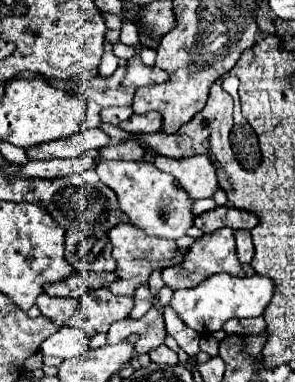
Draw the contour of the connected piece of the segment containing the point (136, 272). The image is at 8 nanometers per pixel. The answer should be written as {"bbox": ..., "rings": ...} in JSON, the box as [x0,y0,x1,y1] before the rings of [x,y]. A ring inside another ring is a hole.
{"bbox":[105,224,185,296],"rings":[[[119,224],[119,226],[111,228],[109,240],[113,244],[113,258],[117,260],[117,270],[106,273],[105,280],[109,284],[109,290],[117,296],[133,296],[139,286],[147,284],[153,270],[177,266],[183,262],[183,256],[185,256],[185,252],[181,248],[177,248],[177,244],[173,240],[151,238],[143,230],[135,228],[133,224]],[[116,279],[117,282],[114,282]]]}

